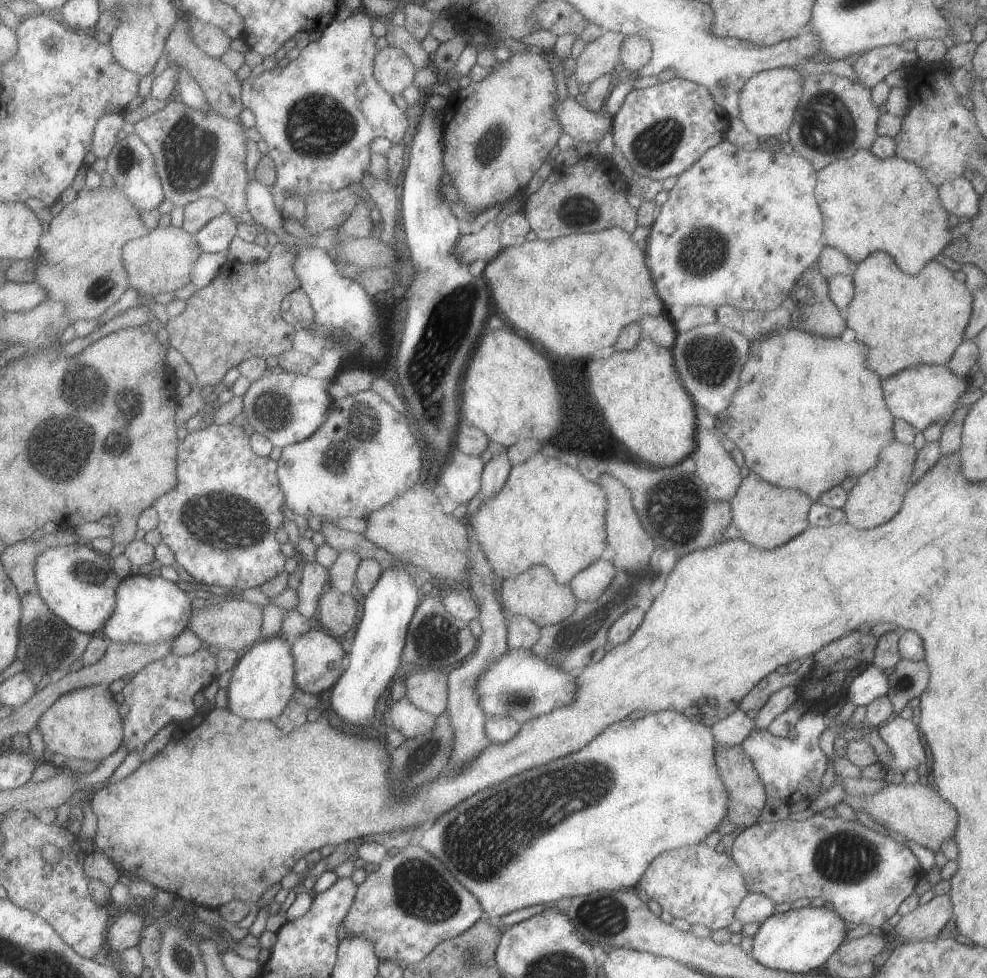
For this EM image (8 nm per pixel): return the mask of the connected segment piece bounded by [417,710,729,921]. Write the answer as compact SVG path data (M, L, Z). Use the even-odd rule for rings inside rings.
M676 710L670 712L658 712L658 714L647 713L647 715L641 719L622 719L618 723L611 724L606 731L601 732L594 740L591 740L586 747L582 748L574 754L559 758L558 760L549 762L546 766L542 765L540 768L534 768L530 772L524 772L520 776L514 776L498 786L492 786L492 788L487 788L485 791L477 792L474 796L471 796L470 800L466 799L464 802L460 803L456 808L448 811L446 814L443 814L436 822L432 823L428 828L425 829L424 833L421 836L421 839L417 841L418 845L427 849L428 852L434 854L442 860L444 864L447 864L447 867L452 871L452 874L467 886L477 897L479 897L480 902L484 905L486 910L486 915L492 918L493 921L497 921L501 916L506 916L514 910L520 910L520 908L530 908L536 904L552 904L552 902L558 902L562 898L571 898L575 899L576 897L590 894L594 891L615 891L618 889L637 889L642 875L646 872L648 866L652 860L654 860L659 854L663 852L677 849L678 847L683 846L692 846L697 845L698 843L704 842L706 837L715 831L720 822L725 822L726 816L729 811L729 794L727 788L724 786L723 780L721 779L719 768L717 762L715 761L715 747L717 740L715 739L714 734L712 734L712 729L707 724L696 722L690 720L685 714L678 712Z

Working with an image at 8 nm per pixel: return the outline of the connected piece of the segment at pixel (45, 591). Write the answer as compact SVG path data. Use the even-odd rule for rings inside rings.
M78 542L74 545L62 545L48 549L39 558L39 567L37 568L42 596L52 610L67 620L74 628L89 635L102 632L119 607L119 586L124 579L116 572L114 564L115 559L99 550L94 550L89 543Z

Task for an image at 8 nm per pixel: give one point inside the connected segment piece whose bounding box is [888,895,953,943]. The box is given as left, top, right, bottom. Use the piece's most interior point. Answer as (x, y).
(926, 921)

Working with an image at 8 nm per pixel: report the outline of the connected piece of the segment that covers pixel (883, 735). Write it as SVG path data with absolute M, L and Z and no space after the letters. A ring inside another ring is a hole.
M896 715L879 729L880 738L892 753L892 760L886 766L888 771L892 769L905 773L928 762L928 754L916 726L912 719Z

